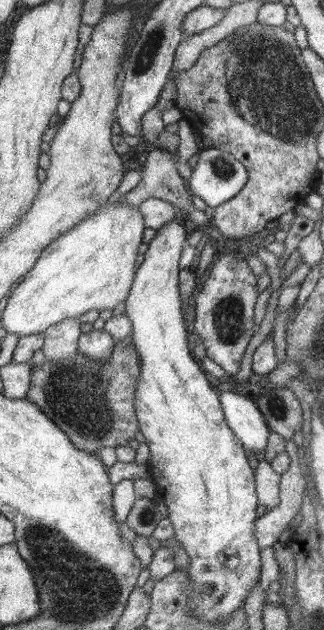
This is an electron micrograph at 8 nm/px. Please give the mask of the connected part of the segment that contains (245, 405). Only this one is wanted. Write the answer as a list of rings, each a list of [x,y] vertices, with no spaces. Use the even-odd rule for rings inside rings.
[[[222,392],[223,412],[226,414],[227,425],[244,443],[248,450],[264,450],[268,446],[270,428],[268,422],[256,408],[256,404],[248,398],[234,392]]]

